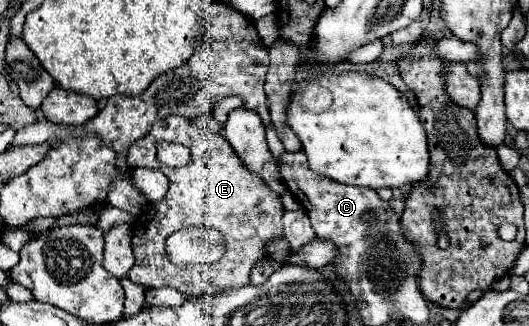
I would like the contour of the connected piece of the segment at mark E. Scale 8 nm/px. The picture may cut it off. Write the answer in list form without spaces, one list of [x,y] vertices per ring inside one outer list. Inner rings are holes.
[[[171,115],[167,119],[157,121],[143,139],[135,141],[127,149],[127,165],[131,169],[135,167],[159,169],[169,179],[167,195],[161,201],[151,203],[135,223],[133,233],[135,265],[127,275],[133,283],[143,285],[145,289],[173,287],[195,297],[227,289],[241,289],[249,285],[251,269],[267,257],[265,247],[283,235],[281,227],[283,203],[281,197],[263,183],[263,179],[253,175],[239,161],[233,147],[219,133],[201,129],[187,117]],[[159,141],[171,141],[189,147],[193,161],[187,167],[179,169],[159,165],[155,157],[155,145]],[[191,225],[217,227],[225,235],[227,253],[215,267],[183,269],[167,259],[165,239],[169,237],[169,233],[175,233],[177,229]]]

